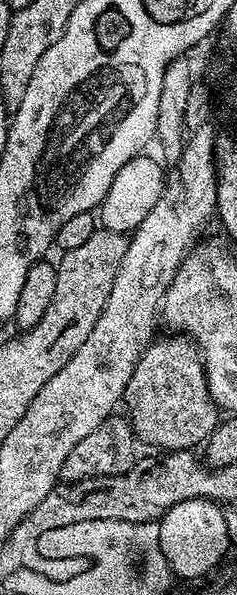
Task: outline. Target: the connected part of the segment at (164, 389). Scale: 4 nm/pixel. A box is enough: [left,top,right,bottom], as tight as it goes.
[123,337,219,452]

